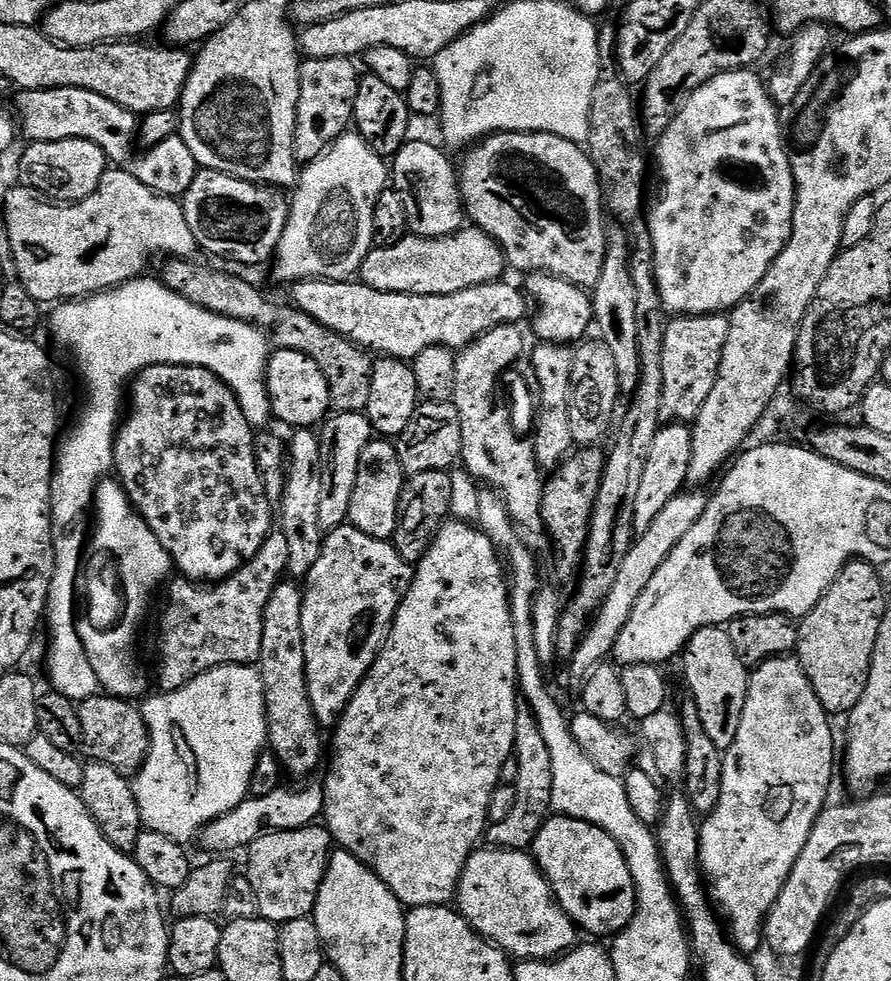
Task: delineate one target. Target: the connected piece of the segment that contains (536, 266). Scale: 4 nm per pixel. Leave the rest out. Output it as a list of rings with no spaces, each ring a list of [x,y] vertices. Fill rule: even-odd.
[[[495,132],[493,136],[477,143],[468,154],[469,156],[464,160],[464,165],[461,163],[458,168],[460,195],[464,201],[467,219],[498,242],[498,246],[504,251],[505,261],[511,267],[513,264],[518,271],[522,272],[521,274],[544,272],[552,276],[559,276],[585,290],[595,288],[598,278],[602,278],[602,268],[606,262],[610,216],[606,211],[604,188],[600,184],[600,175],[587,151],[581,145],[575,144],[573,140],[567,140],[558,134],[550,134],[549,132]]]

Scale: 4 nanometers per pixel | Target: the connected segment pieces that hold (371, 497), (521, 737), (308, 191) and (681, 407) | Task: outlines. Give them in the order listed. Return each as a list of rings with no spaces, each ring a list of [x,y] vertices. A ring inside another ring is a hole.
[[[388,438],[372,439],[366,450],[362,450],[362,458],[358,462],[358,482],[354,482],[354,498],[350,498],[347,523],[362,530],[362,534],[370,534],[370,538],[391,541],[396,532],[398,506],[405,479],[406,473],[395,443]]]
[[[527,706],[518,710],[518,722],[514,730],[514,768],[516,764],[516,780],[514,787],[516,797],[514,806],[510,806],[510,814],[497,824],[489,823],[486,828],[486,840],[491,847],[509,848],[515,852],[531,849],[536,835],[550,819],[552,812],[552,791],[554,790],[554,766],[550,766],[550,749],[542,738],[542,730],[538,730],[538,722]]]
[[[359,134],[339,136],[328,151],[303,165],[290,196],[288,225],[276,247],[280,280],[346,280],[355,277],[374,247],[374,206],[390,184],[390,168]]]
[[[724,314],[669,319],[666,346],[662,348],[662,421],[695,421],[702,402],[714,390],[718,366],[722,366],[722,350],[726,350],[726,334],[730,334],[730,322]]]

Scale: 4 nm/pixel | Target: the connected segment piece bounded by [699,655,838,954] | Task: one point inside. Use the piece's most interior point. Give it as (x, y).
(775, 779)

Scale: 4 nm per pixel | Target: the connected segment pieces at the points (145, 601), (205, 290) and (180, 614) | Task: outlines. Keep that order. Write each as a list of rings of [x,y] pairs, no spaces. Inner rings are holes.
[[[119,479],[101,480],[94,493],[94,508],[100,513],[96,516],[96,529],[93,532],[91,529],[87,537],[82,561],[82,596],[83,599],[84,596],[88,599],[88,605],[85,608],[83,605],[79,609],[76,629],[82,638],[82,646],[90,658],[90,666],[94,666],[94,674],[101,689],[107,695],[132,702],[136,700],[135,696],[145,695],[144,672],[136,661],[136,635],[139,634],[140,623],[143,622],[144,615],[152,604],[152,595],[155,594],[156,587],[160,583],[163,585],[173,575],[174,565],[166,546],[158,542],[154,530],[150,530],[147,522],[133,508],[132,501],[124,493],[124,485]]]
[[[168,258],[163,264],[163,284],[182,298],[194,302],[208,312],[254,325],[270,337],[271,343],[277,349],[298,350],[314,358],[314,362],[322,366],[322,374],[326,374],[332,408],[336,412],[366,413],[370,402],[370,378],[374,360],[365,349],[359,348],[342,334],[322,326],[322,322],[310,318],[310,314],[306,314],[301,308],[291,303],[279,304],[278,301],[263,296],[250,281],[243,280],[240,276],[231,276],[228,272],[207,268],[206,265],[199,264],[196,258]]]
[[[273,530],[258,554],[225,580],[197,582],[176,578],[167,585],[168,605],[160,616],[160,684],[164,692],[178,690],[212,668],[227,664],[252,666],[259,661],[266,606],[270,594],[285,579],[289,562],[286,534]]]

